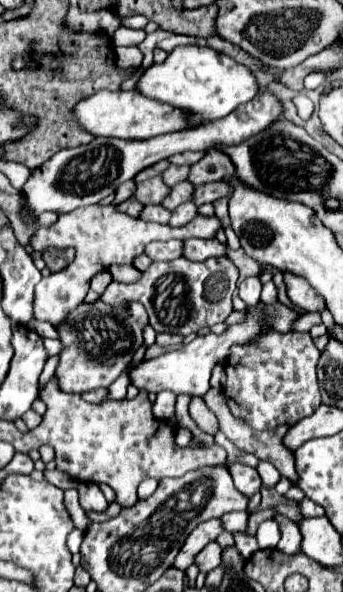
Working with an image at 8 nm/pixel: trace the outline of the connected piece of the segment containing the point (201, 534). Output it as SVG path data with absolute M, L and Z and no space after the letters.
M210 519L210 521L204 521L200 523L186 539L186 543L182 545L180 553L176 555L176 561L172 567L180 569L180 571L186 571L192 563L194 563L194 557L212 541L216 541L216 537L222 533L222 525L220 525L220 519Z

